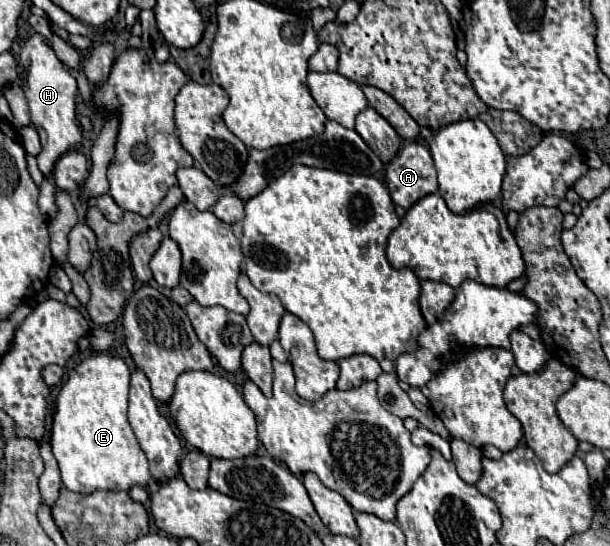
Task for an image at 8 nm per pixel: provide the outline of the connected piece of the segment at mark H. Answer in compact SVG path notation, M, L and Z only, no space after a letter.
M33 33L19 55L19 61L25 69L25 96L28 102L31 123L35 125L43 151L37 155L39 169L47 177L55 165L55 161L69 149L77 149L81 141L81 131L75 123L75 97L77 97L77 81L67 71L67 67L55 55L55 49L47 43L41 33Z

